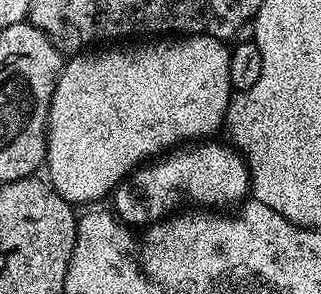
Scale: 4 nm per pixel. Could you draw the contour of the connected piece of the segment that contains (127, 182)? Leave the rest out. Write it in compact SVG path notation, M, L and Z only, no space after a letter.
M204 139L140 165L113 190L115 216L125 225L146 227L174 214L182 206L179 205L182 201L192 201L195 207L231 207L242 202L251 188L247 162L238 149L227 143L218 145L217 142Z

